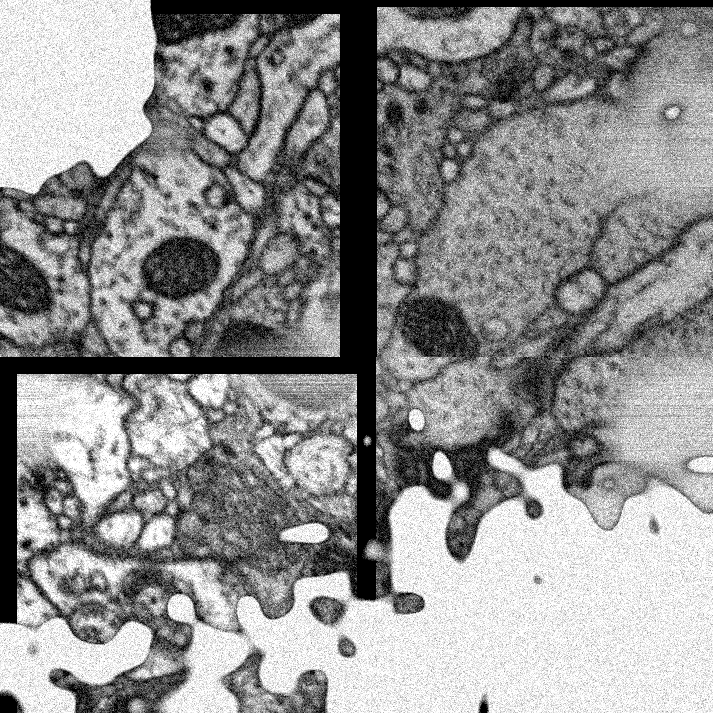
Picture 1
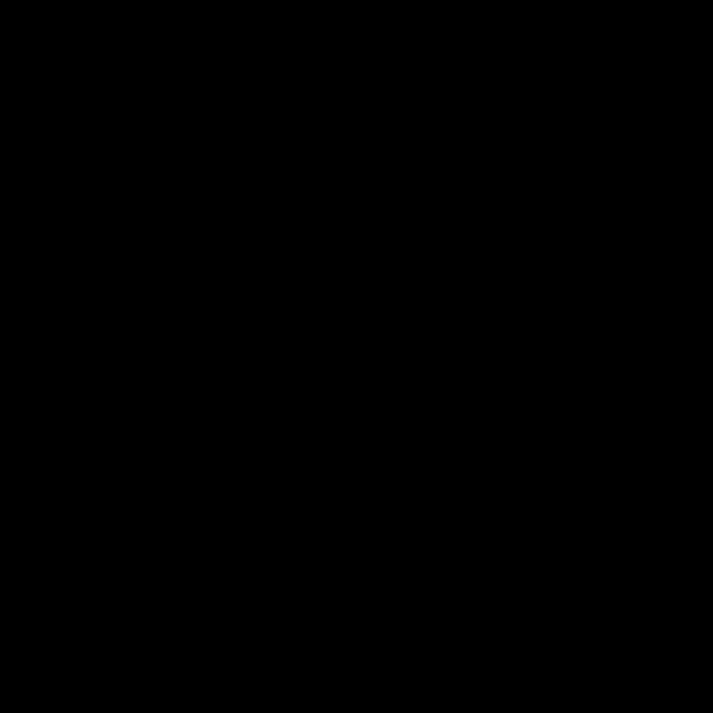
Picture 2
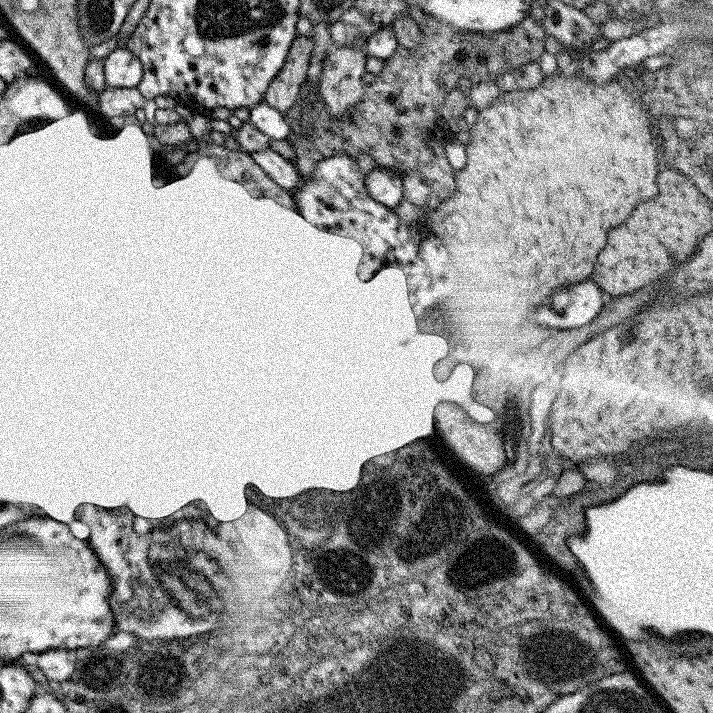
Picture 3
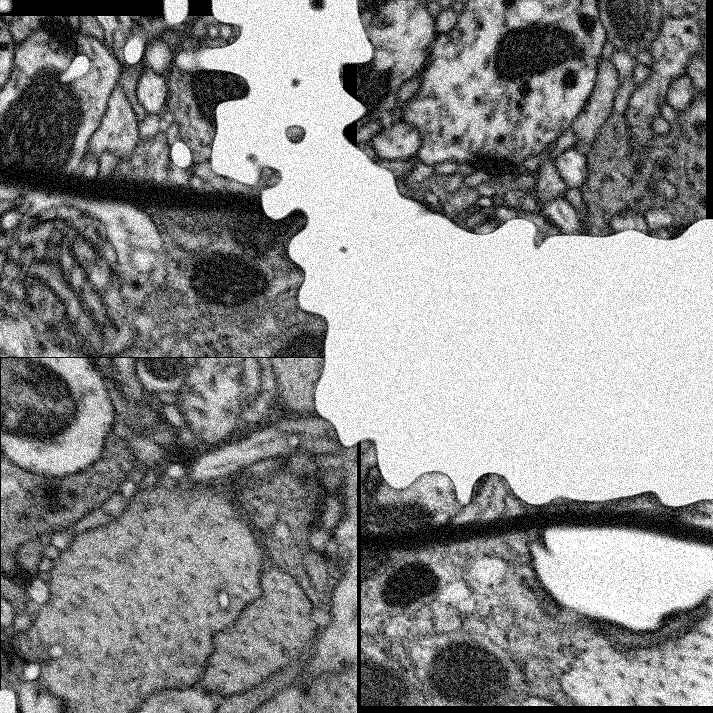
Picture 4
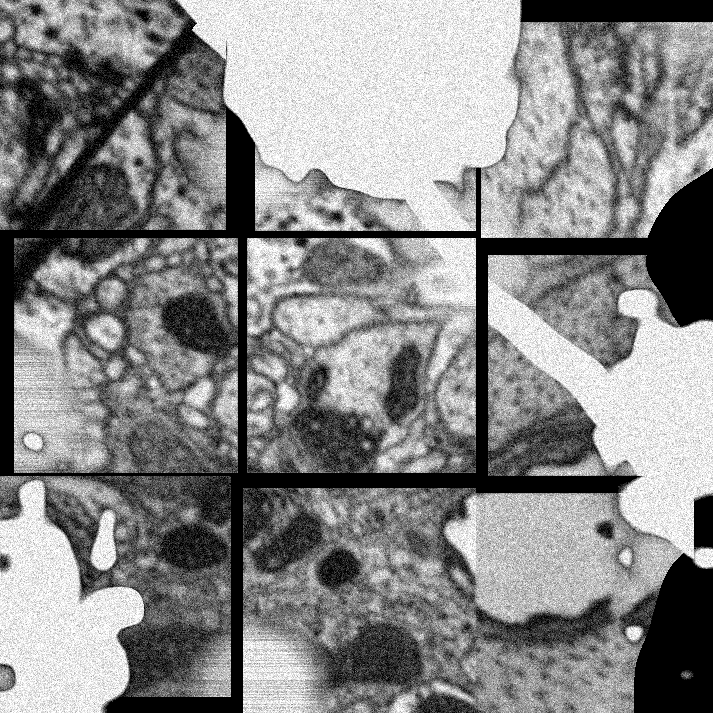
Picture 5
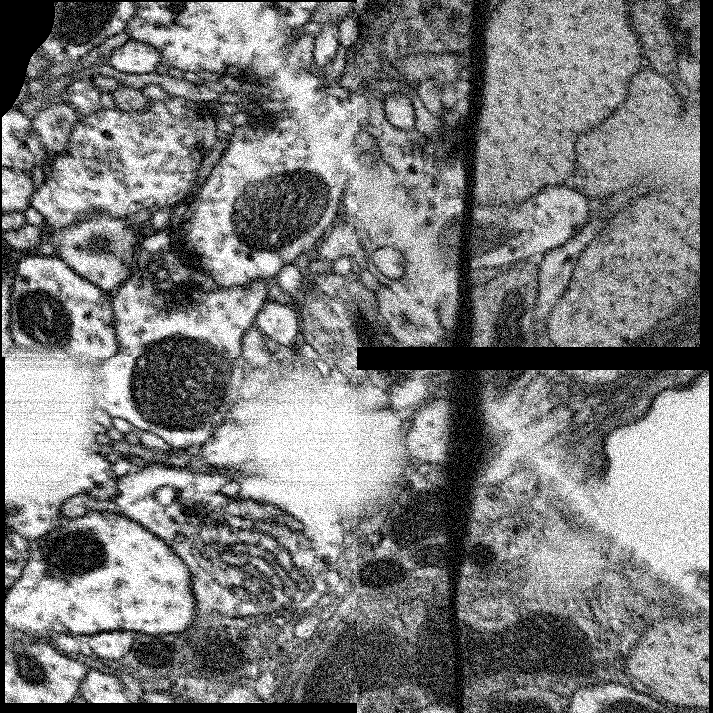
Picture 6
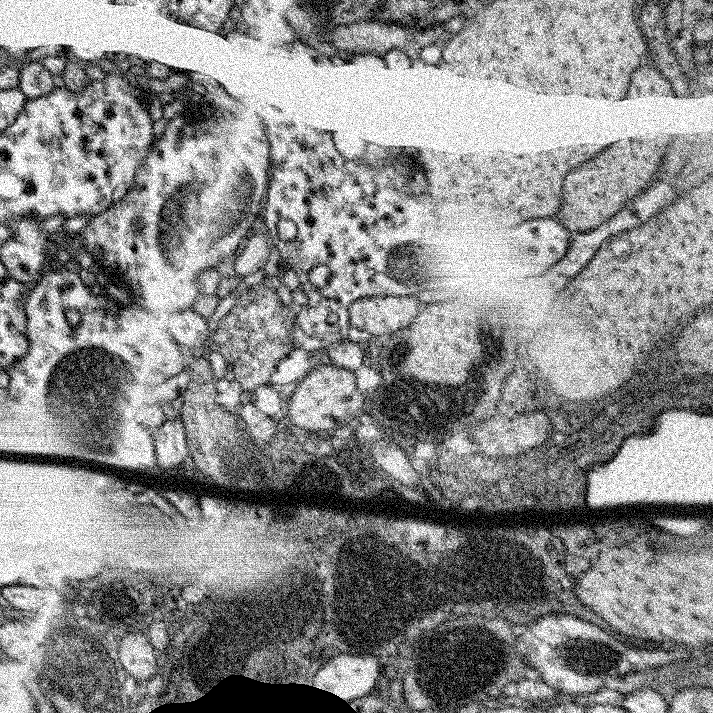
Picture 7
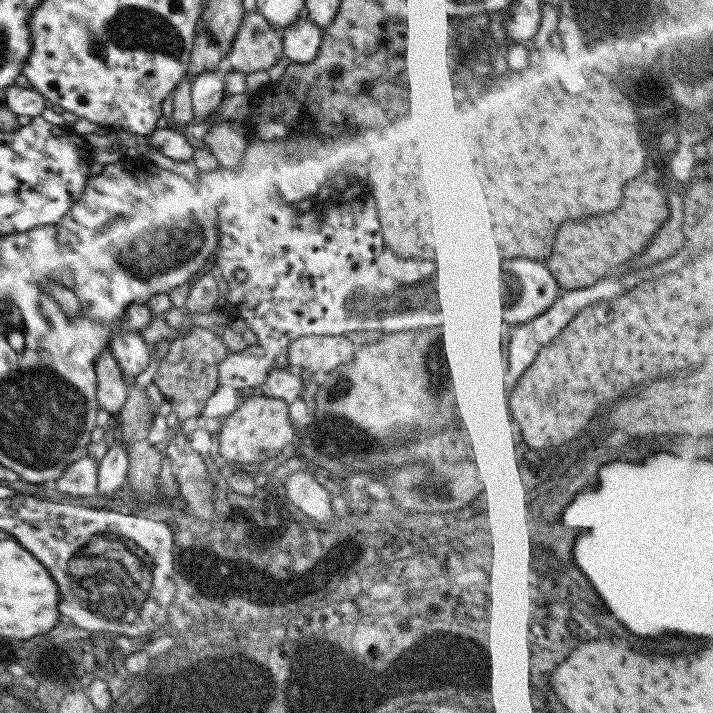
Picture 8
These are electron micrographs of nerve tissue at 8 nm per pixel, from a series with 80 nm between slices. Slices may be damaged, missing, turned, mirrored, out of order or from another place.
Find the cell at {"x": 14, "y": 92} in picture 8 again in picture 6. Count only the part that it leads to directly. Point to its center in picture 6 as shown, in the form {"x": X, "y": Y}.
{"x": 134, "y": 58}

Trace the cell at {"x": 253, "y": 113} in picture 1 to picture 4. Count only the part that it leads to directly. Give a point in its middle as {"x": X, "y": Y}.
{"x": 597, "y": 111}

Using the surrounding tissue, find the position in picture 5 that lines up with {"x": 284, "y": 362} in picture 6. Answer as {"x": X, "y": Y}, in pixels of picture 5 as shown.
{"x": 107, "y": 377}

